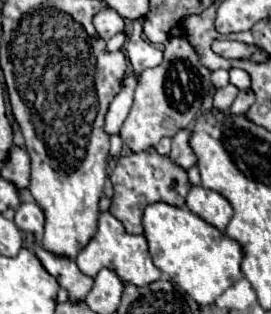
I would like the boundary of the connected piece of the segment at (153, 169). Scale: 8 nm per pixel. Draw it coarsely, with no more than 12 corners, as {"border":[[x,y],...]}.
{"border":[[153,147],[119,157],[113,203],[127,233],[147,205],[185,207],[187,171]]}

